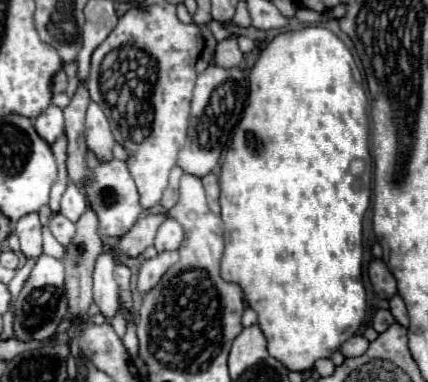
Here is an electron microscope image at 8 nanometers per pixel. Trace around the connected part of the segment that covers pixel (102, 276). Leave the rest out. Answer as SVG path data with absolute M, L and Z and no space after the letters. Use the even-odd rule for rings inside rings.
M105 252L99 254L93 270L93 300L107 318L113 318L119 310L119 286L115 282L113 270L113 258Z

